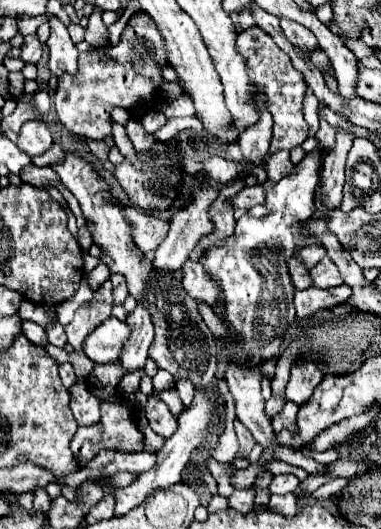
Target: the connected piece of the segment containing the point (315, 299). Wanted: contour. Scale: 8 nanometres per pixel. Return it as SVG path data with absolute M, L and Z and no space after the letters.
M345 283L339 287L331 287L331 289L319 289L319 287L311 285L311 287L295 293L297 317L305 319L319 309L331 309L335 305L341 305L349 299L349 295L351 295L351 289Z

